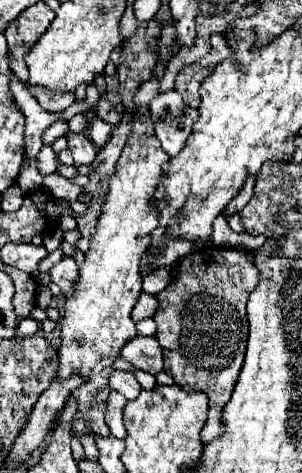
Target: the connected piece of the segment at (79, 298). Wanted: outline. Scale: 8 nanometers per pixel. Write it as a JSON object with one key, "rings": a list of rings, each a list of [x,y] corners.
{"rings":[[[153,78],[143,82],[135,94],[131,136],[109,180],[109,192],[101,206],[97,230],[89,250],[85,252],[85,262],[79,268],[79,278],[73,284],[75,292],[71,298],[65,298],[61,346],[57,350],[59,368],[55,378],[65,380],[73,374],[83,378],[83,384],[71,392],[71,396],[79,402],[75,424],[71,428],[73,436],[77,438],[85,434],[97,436],[97,430],[103,434],[109,432],[109,426],[105,424],[107,396],[111,392],[107,378],[113,372],[113,360],[119,356],[123,344],[137,336],[135,322],[131,320],[131,310],[141,294],[143,282],[139,260],[149,246],[149,232],[159,226],[157,210],[151,200],[161,178],[161,168],[165,162],[169,162],[169,156],[161,150],[161,144],[153,132],[153,122],[147,106],[149,100],[157,96],[157,88],[159,82]]]}

